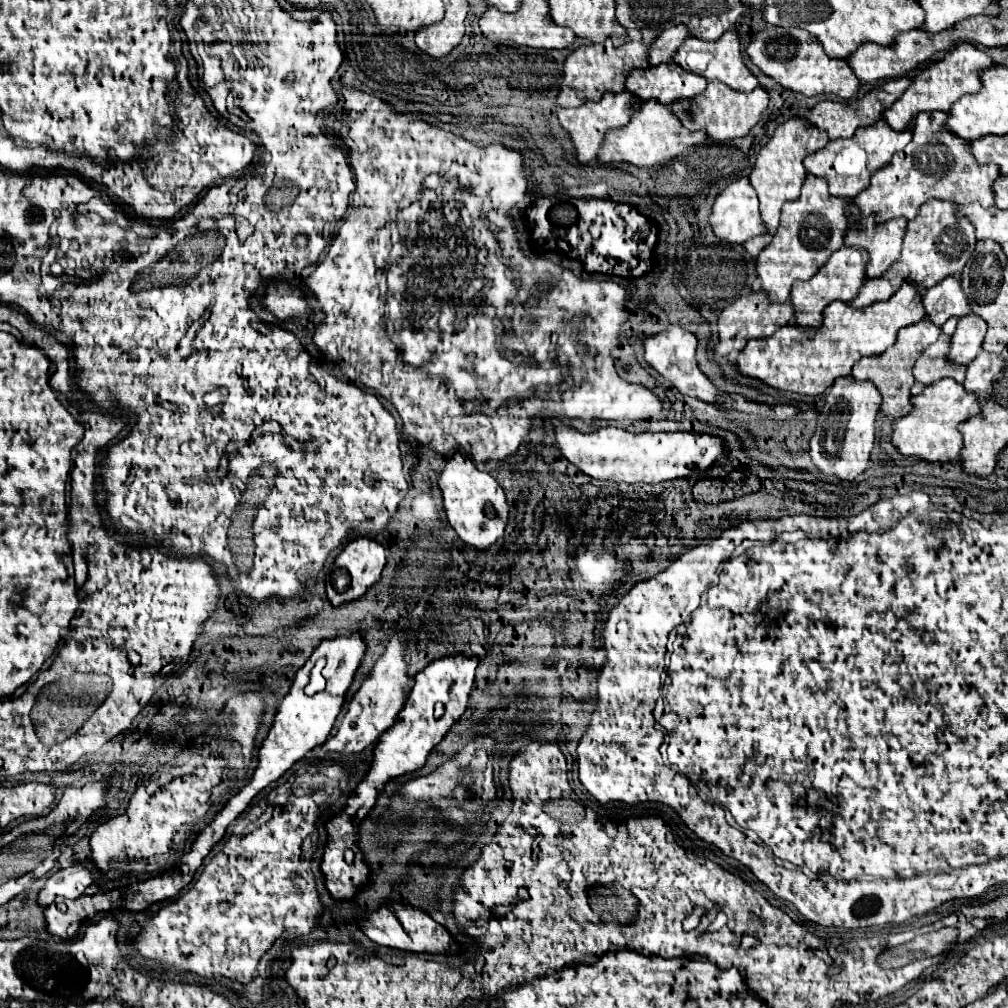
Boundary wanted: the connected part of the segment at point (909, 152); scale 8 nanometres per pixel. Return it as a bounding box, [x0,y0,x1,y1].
[848,111,1000,225]

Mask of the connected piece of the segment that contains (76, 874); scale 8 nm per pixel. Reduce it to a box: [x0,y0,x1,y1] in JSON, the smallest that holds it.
[38,865,100,907]

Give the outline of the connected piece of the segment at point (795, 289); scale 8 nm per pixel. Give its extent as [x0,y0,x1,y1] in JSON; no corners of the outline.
[790,247,868,329]

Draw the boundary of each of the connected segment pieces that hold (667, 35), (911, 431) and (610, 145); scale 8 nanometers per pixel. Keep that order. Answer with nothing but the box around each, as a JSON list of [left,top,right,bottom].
[[648,25,688,67],[892,379,980,463],[596,101,706,167]]

